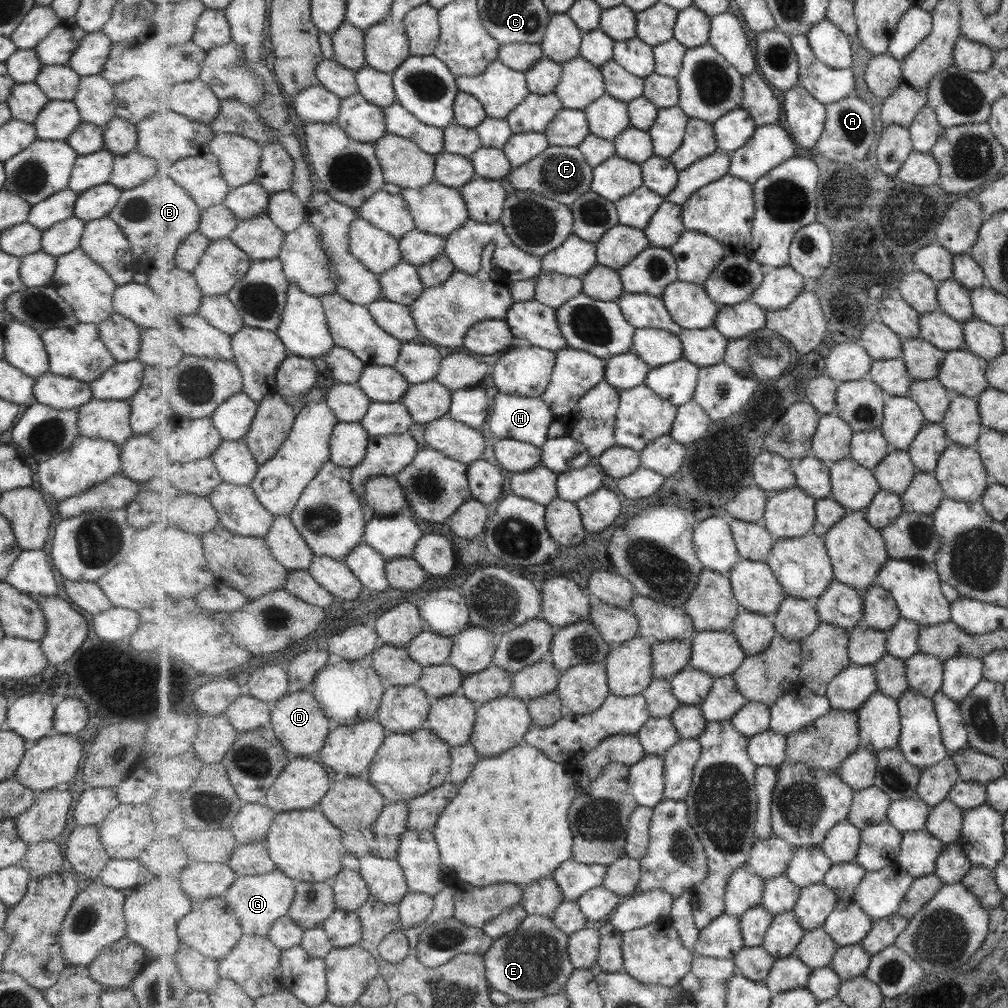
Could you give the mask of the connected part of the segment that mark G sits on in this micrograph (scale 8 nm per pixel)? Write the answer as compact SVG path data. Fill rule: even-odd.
M279 869L261 875L240 875L225 897L229 901L229 906L240 917L244 934L267 937L276 920L290 914L290 908L297 897L297 884L296 879Z

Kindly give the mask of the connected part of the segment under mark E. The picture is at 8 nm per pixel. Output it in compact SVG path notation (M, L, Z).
M529 914L519 928L494 941L483 955L491 988L509 994L515 1001L532 1001L564 993L569 977L576 970L568 951L570 935L556 927L552 916Z

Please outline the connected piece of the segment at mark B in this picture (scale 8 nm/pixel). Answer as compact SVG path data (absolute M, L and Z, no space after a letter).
M156 175L143 184L135 186L135 188L121 190L115 206L108 212L106 217L117 224L117 227L121 229L121 233L128 241L133 256L132 268L141 278L152 270L173 270L178 268L176 264L177 250L190 235L199 231L202 211L203 209L196 203L196 200L193 200L193 197L185 188L177 184L176 180L169 176L161 177Z

